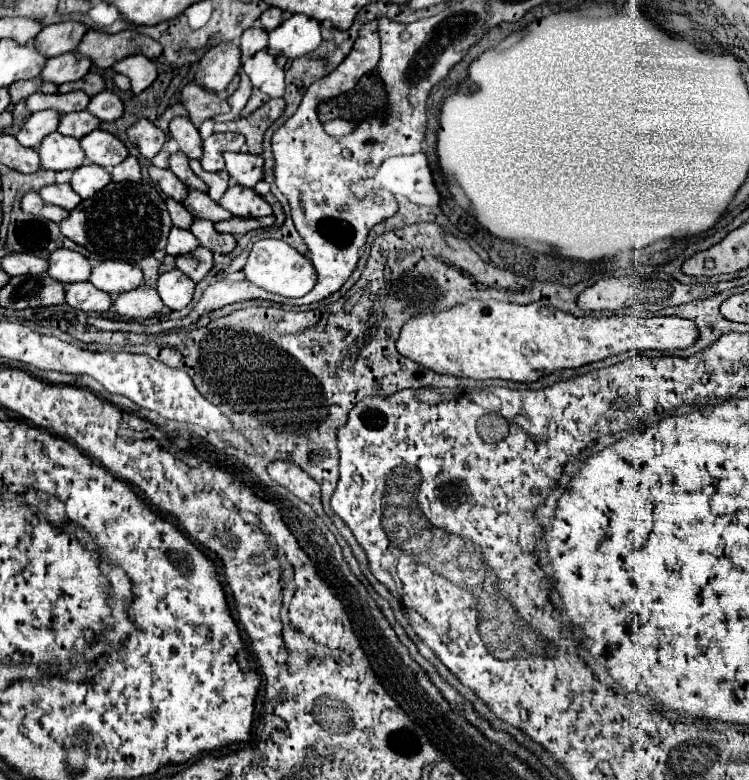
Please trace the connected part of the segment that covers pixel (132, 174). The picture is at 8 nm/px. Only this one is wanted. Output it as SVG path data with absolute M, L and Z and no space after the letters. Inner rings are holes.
M128 156L120 166L110 170L112 182L138 182L140 180L140 164L134 156Z

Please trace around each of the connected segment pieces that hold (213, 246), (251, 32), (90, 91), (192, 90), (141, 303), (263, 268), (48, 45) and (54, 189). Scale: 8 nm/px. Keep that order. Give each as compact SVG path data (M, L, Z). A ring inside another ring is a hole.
M194 220L190 226L190 232L198 238L200 246L208 248L214 254L230 254L236 246L236 240L232 234L218 234L214 230L214 224L208 220Z
M248 28L242 38L240 38L240 52L242 52L242 58L250 58L254 56L256 52L264 50L266 48L266 42L268 42L268 34L262 30L262 28Z
M88 72L84 78L80 78L76 82L68 82L68 84L60 84L58 86L60 94L68 94L68 92L74 92L74 90L82 90L88 96L94 96L94 94L98 94L98 92L104 90L104 80L98 74Z
M194 82L184 86L184 90L180 94L180 102L188 110L188 118L192 120L192 124L196 124L196 128L200 128L200 124L204 120L230 110L230 106L224 100L220 100L212 92L206 92L204 88L196 86Z
M134 288L130 292L122 292L112 296L112 308L118 316L128 320L146 320L158 314L164 304L160 302L160 296L152 288Z
M272 238L254 242L242 272L246 274L246 280L256 284L258 288L264 288L272 294L286 296L286 298L302 298L316 284L316 272L314 272L312 264L308 262L308 258L298 254L286 242L272 240Z
M60 22L52 26L44 26L38 36L32 40L34 50L44 54L46 58L60 56L66 52L72 52L80 38L86 34L86 26L80 22Z
M68 184L44 186L42 190L38 190L38 194L46 204L56 204L56 206L66 208L66 210L72 210L80 204L80 196Z

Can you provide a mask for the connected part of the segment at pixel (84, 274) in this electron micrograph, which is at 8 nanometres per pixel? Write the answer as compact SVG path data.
M60 248L60 250L56 250L56 252L52 252L48 256L48 270L46 270L46 274L52 276L54 280L60 280L60 284L88 280L90 270L92 268L90 268L88 260L82 254L74 252L74 250Z

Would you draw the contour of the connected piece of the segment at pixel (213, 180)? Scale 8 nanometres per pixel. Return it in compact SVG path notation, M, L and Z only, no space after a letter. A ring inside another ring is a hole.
M190 160L190 168L196 172L196 176L200 178L200 180L204 180L206 184L208 184L208 196L212 198L212 200L220 200L220 196L224 194L224 190L228 188L228 180L230 180L230 176L222 170L222 172L206 172L206 170L202 170L200 168L200 162L198 160Z

